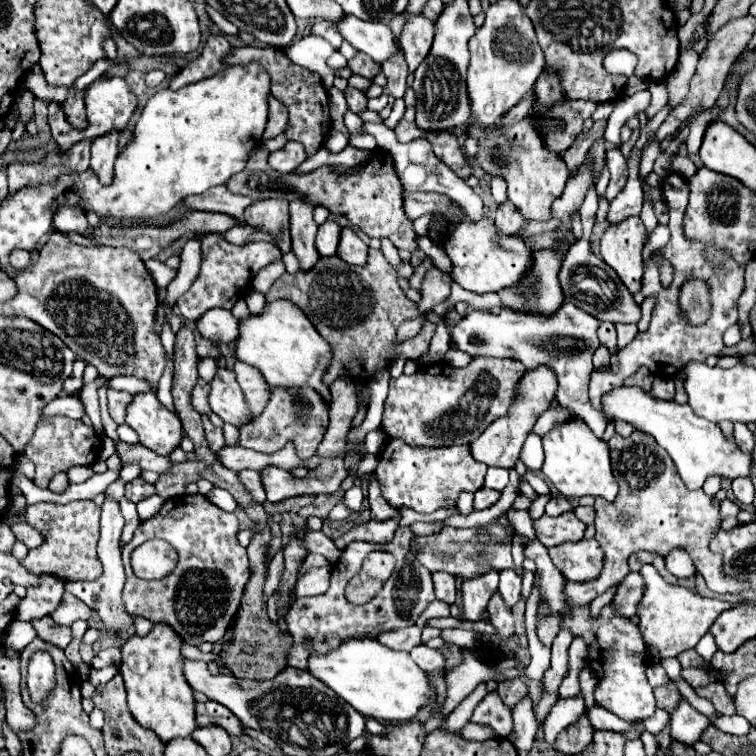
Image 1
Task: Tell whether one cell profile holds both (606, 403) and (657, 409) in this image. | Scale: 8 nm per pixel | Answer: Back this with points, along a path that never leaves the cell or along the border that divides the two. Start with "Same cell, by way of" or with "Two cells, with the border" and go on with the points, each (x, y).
Same cell, by way of (632, 409)

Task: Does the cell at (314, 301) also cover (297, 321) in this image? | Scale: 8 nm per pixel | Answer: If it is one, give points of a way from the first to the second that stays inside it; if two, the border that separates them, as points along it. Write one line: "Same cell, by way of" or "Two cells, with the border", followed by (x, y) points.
Two cells, with the border (266, 302), (285, 299), (303, 310), (307, 318), (317, 329), (317, 332), (321, 334), (331, 347), (331, 359), (327, 367)

